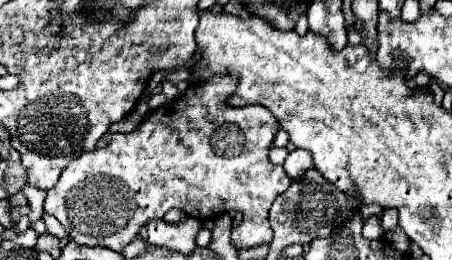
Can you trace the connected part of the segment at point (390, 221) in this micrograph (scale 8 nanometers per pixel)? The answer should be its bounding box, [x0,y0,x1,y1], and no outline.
[381,208,397,230]

